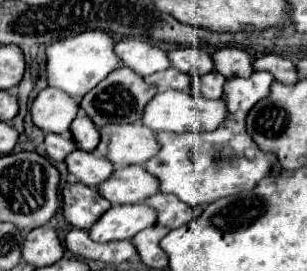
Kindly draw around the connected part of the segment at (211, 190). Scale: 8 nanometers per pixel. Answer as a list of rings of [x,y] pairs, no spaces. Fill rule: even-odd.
[[[226,119],[210,133],[158,133],[156,137],[160,151],[146,163],[146,169],[158,177],[162,193],[172,193],[190,207],[250,189],[266,175],[272,175],[274,169],[280,169],[276,155],[260,151],[248,135],[246,125],[232,119]]]

